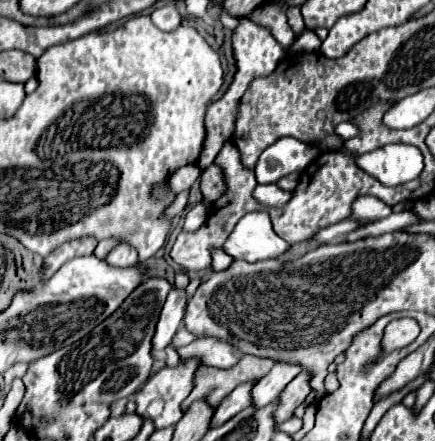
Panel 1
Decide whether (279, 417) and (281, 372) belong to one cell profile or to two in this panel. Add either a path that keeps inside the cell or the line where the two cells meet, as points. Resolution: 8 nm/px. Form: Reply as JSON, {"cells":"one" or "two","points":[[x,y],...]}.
{"cells":"two","points":[[277,400],[280,393],[283,393],[286,385],[303,370]]}

